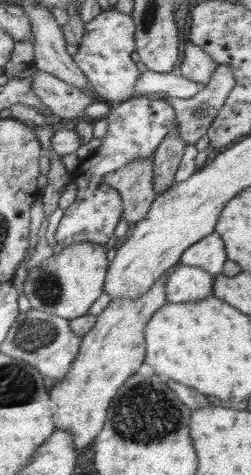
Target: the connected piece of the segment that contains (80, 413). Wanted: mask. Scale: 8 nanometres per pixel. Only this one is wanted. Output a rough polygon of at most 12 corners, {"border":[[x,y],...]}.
{"border":[[171,267],[111,300],[48,391],[75,448],[95,440],[145,362],[144,329]]}

